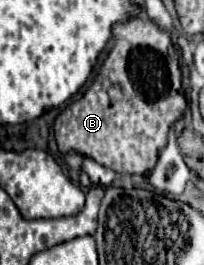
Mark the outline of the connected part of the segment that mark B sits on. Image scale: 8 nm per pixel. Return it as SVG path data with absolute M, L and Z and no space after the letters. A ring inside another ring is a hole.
M129 18L125 22L113 24L113 48L103 60L93 84L85 90L85 94L71 102L53 124L59 152L79 152L117 174L143 174L151 170L159 158L159 152L167 144L167 132L173 122L179 120L183 110L187 108L183 88L181 88L181 70L179 70L179 52L171 42L171 34L159 30L149 18ZM109 84L117 84L121 88L121 96L113 102L109 96Z

